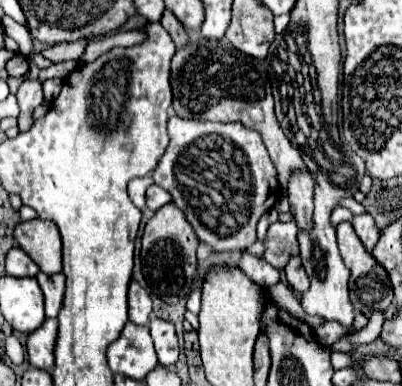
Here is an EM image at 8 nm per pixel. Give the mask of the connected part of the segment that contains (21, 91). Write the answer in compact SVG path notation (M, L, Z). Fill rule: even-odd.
M26 80L19 87L16 96L18 96L18 104L20 104L18 128L20 128L20 132L26 132L34 124L34 118L32 118L34 108L40 106L44 101L42 84L38 80Z

